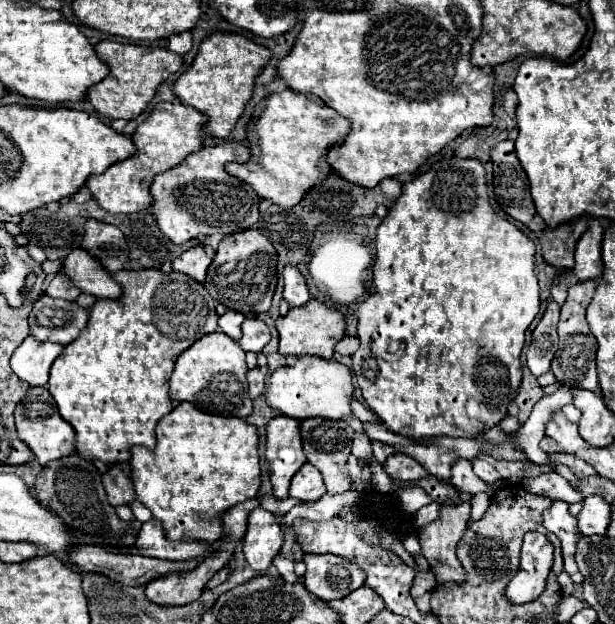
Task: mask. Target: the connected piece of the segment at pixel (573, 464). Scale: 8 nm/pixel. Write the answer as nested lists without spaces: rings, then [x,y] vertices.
[[[563,453],[563,455],[555,455],[555,459],[559,459],[561,463],[565,463],[579,479],[587,479],[587,477],[593,477],[593,475],[597,475],[597,471],[587,463],[587,461],[583,461],[583,459],[579,459],[577,455],[571,455],[571,453]]]

